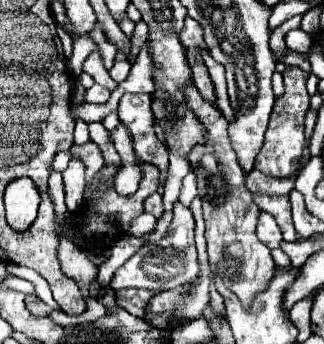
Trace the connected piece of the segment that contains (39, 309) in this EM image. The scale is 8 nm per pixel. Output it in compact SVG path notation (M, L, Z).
M26 295L26 307L32 311L32 315L36 317L46 317L50 313L50 307L46 303L42 303L36 295Z

